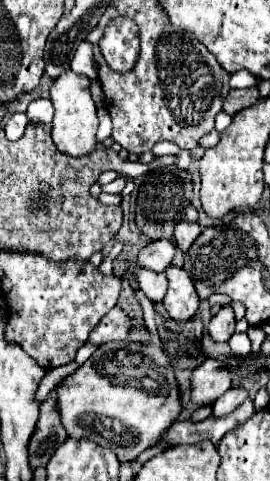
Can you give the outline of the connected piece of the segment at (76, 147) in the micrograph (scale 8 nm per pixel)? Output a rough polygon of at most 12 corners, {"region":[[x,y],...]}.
{"region":[[66,71],[50,87],[52,139],[62,153],[98,147],[90,81]]}

